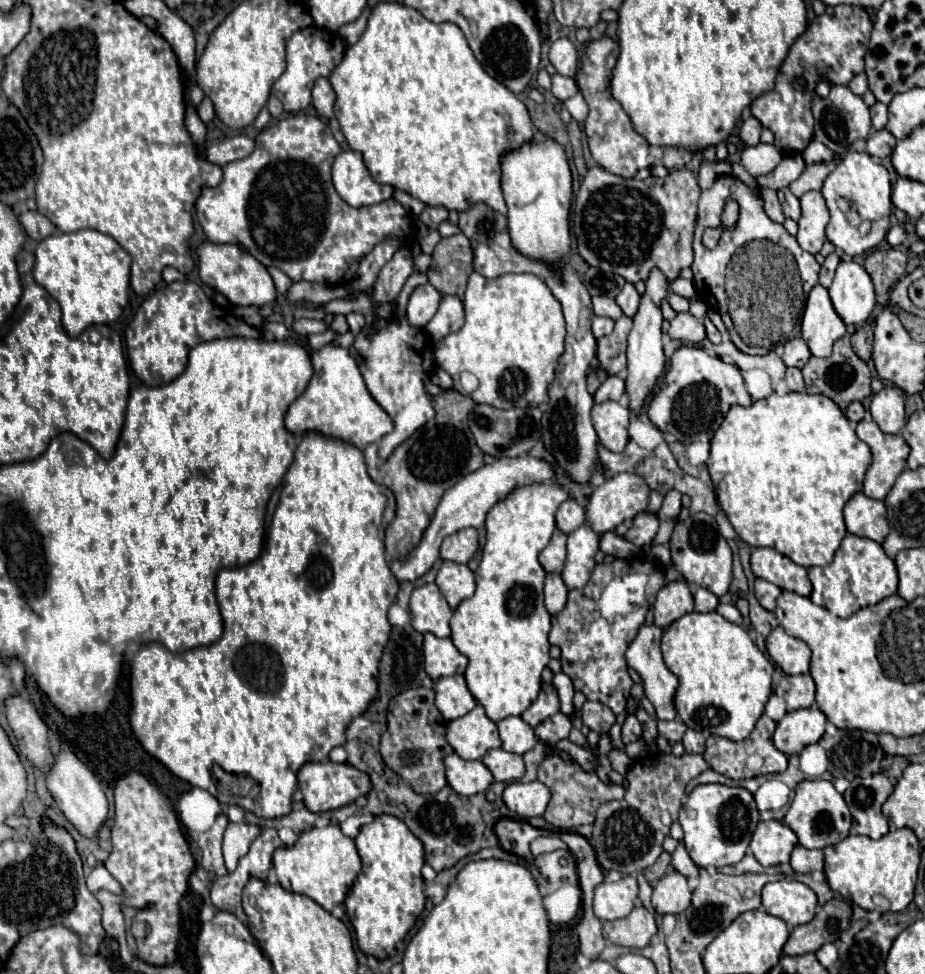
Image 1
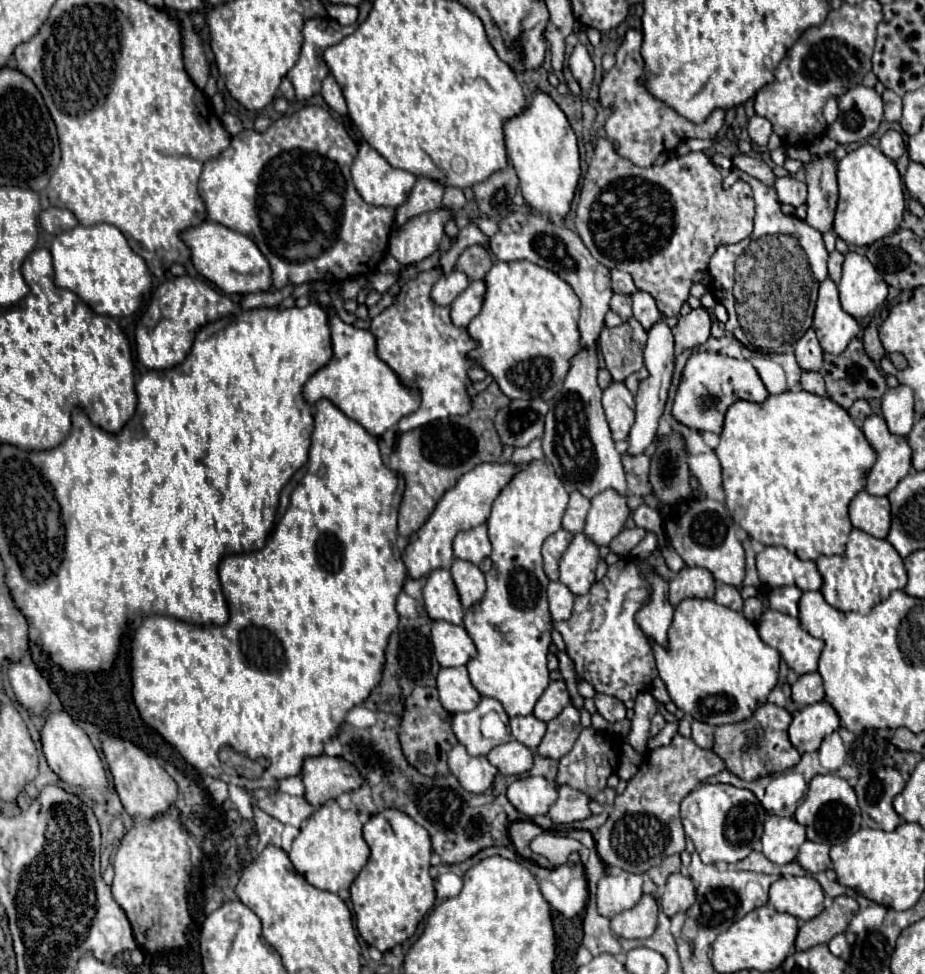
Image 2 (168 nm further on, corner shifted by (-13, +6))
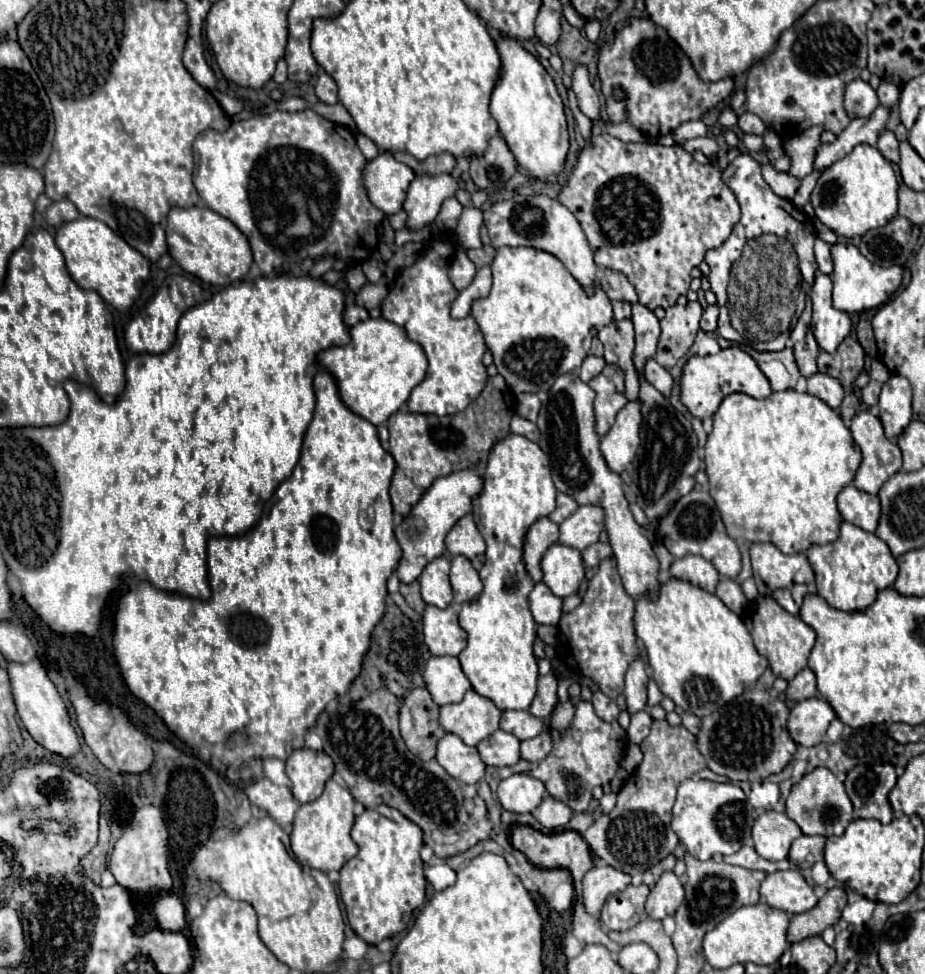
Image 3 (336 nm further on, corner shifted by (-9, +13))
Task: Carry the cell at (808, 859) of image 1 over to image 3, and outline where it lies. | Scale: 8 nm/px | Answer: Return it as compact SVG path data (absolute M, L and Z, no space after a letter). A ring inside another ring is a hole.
M802 835L798 837L788 853L788 861L800 869L810 869L814 863L824 861L824 837L820 835Z

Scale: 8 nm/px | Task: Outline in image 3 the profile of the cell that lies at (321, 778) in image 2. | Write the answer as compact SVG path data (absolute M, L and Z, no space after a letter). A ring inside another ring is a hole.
M302 747L286 759L286 773L292 781L292 795L300 803L310 803L322 795L326 781L334 773L334 763L324 751Z

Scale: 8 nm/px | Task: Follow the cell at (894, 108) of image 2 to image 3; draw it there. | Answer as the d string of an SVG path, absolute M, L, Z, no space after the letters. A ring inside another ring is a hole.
M882 81L878 87L878 99L884 107L896 107L898 105L898 97L900 97L900 89L894 83Z

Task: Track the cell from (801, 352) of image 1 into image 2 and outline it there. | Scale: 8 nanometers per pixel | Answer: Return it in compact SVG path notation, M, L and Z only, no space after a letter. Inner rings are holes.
M810 328L794 346L794 354L798 358L798 364L802 370L820 370L822 366L822 346L814 334L814 330Z

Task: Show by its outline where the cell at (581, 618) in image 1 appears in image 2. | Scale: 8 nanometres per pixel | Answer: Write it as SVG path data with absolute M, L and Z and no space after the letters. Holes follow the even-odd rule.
M621 558L614 566L608 568L608 572L602 580L594 582L594 586L590 588L588 594L576 596L574 612L568 620L554 622L554 630L558 630L562 634L562 638L566 642L566 652L574 662L576 678L590 682L596 692L610 694L622 702L634 700L642 690L648 690L652 680L658 676L652 646L646 640L646 636L642 634L642 630L638 628L635 620L637 611L645 602L636 602L630 598L630 592L638 590L638 588L648 588L648 592L650 592L649 583L642 576L640 564L636 560Z

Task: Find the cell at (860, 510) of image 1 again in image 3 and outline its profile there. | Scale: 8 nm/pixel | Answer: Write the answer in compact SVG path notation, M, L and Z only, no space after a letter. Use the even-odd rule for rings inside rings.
M846 485L836 497L838 511L844 521L874 533L880 519L880 501L876 495L858 491L854 485Z

